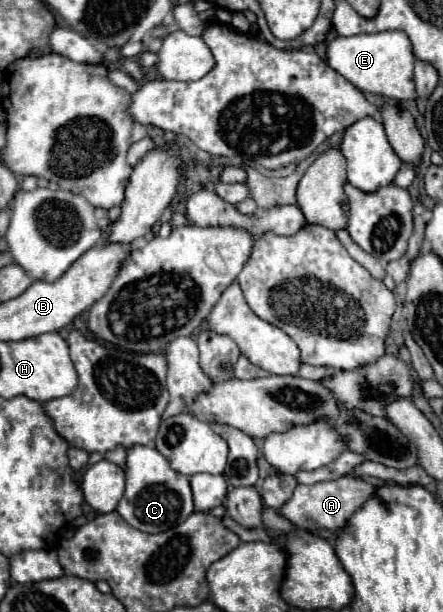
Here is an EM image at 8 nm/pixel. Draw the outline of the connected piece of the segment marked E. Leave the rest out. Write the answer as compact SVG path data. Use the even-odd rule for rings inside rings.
M377 32L377 34L357 34L357 36L337 36L327 44L325 62L329 68L339 72L353 86L365 94L381 94L387 100L409 100L415 98L413 88L413 64L415 56L411 52L409 38L405 32Z

